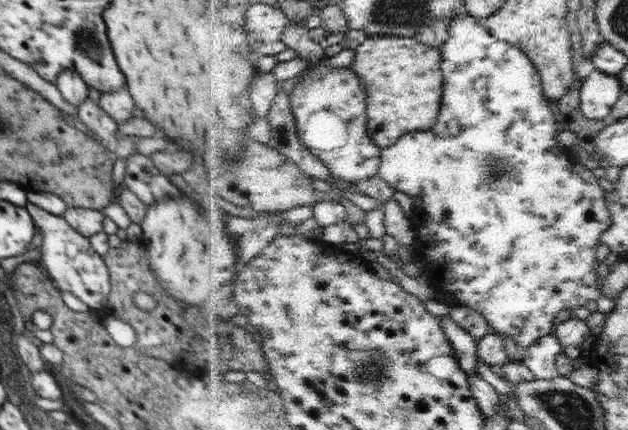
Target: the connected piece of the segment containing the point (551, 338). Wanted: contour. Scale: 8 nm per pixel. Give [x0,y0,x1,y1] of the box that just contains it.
[524,334,564,379]

